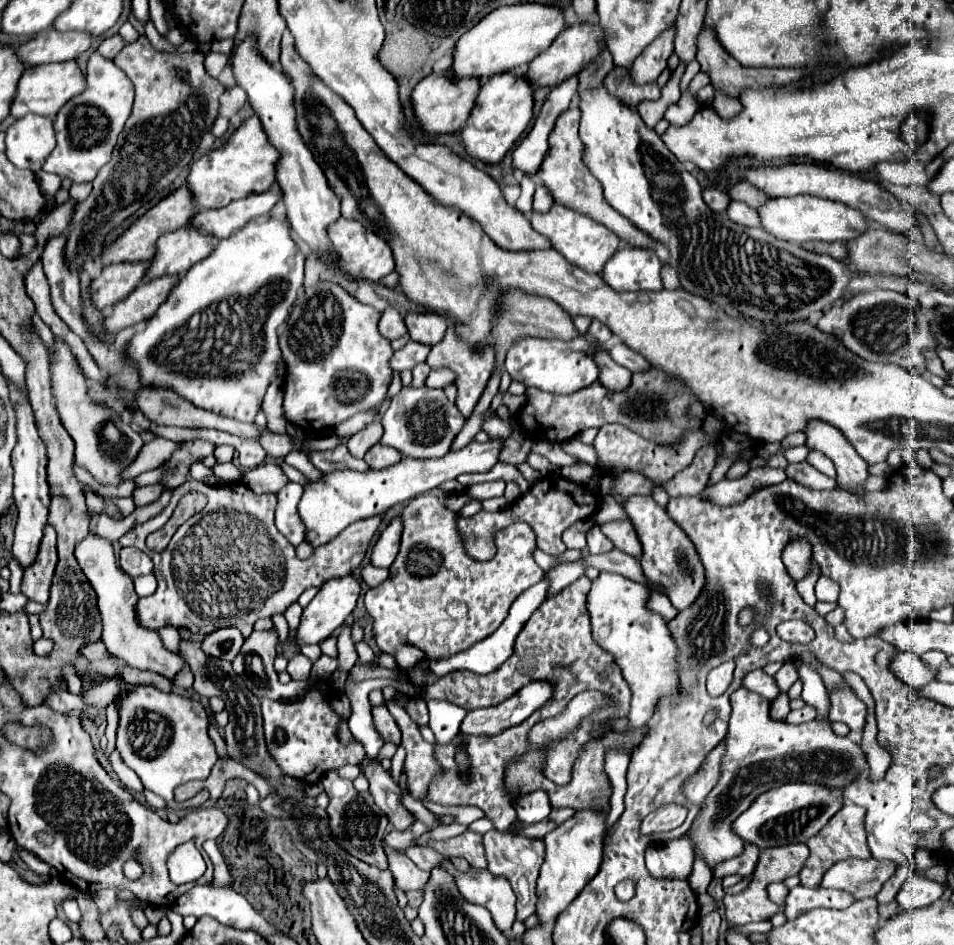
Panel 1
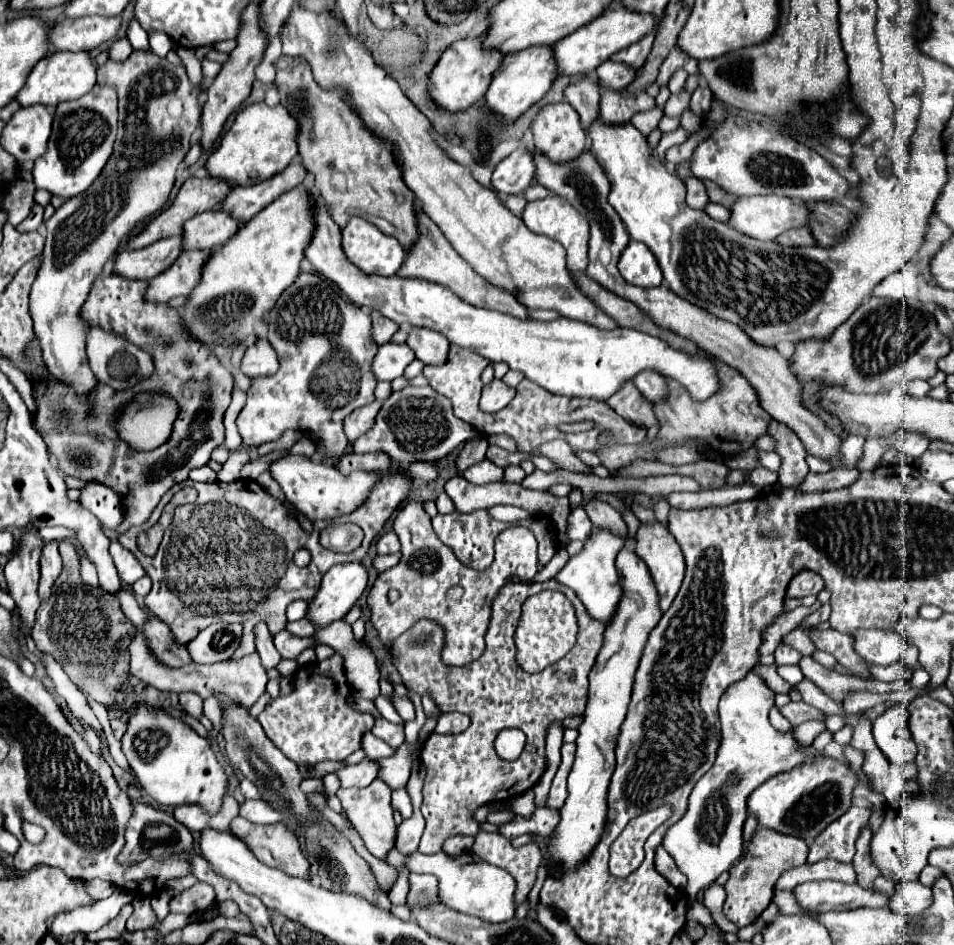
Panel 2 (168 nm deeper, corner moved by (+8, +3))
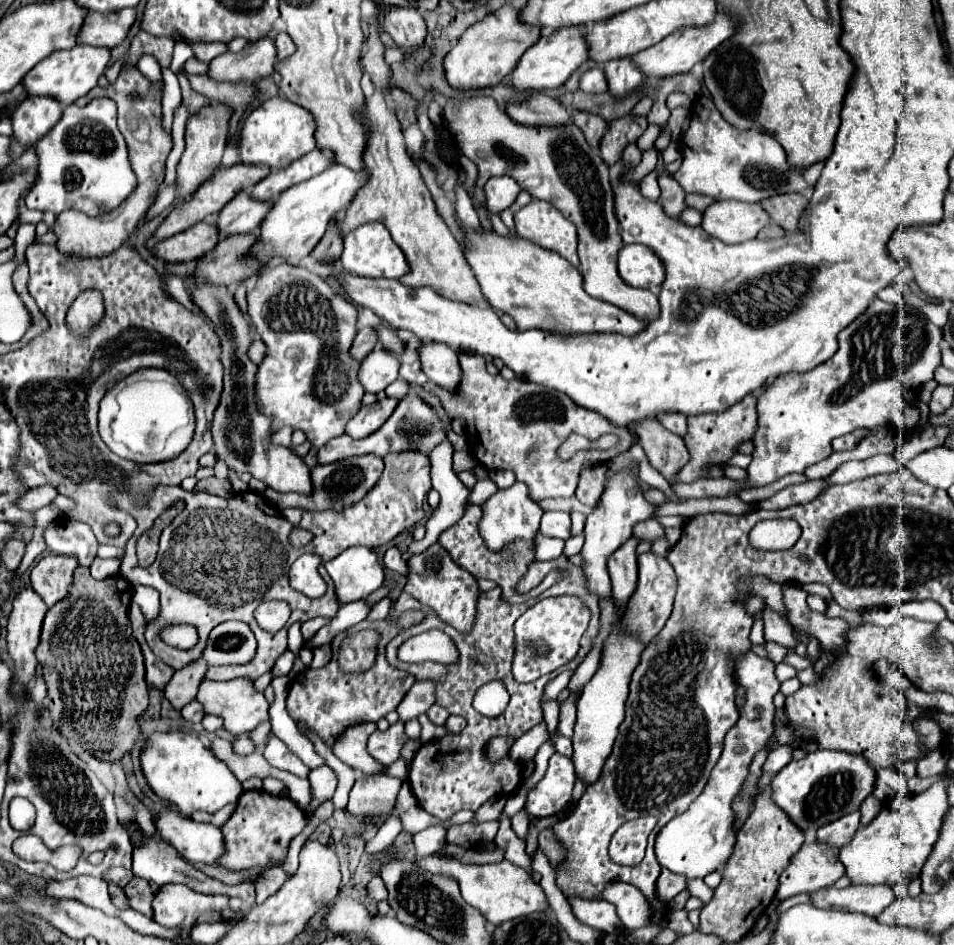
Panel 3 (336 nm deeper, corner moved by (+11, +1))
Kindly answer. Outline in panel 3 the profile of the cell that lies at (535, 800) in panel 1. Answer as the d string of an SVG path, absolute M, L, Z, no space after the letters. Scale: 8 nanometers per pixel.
M391 815L391 819L387 819L387 821L389 823L387 825L383 823L383 827L379 829L379 833L371 841L367 841L367 845L365 845L367 853L379 853L379 851L387 849L389 845L393 845L393 841L397 839L397 835L403 831L401 819L397 815Z

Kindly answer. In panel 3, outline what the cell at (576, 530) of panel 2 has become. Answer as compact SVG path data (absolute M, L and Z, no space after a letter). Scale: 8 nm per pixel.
M545 511L541 519L541 531L551 537L569 539L571 537L571 519L569 513L563 511Z

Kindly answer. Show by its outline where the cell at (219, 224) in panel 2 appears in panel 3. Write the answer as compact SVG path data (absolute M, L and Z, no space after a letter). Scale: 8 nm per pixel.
M239 193L231 203L227 203L213 221L213 227L219 235L239 235L239 233L255 233L263 215L269 211L269 203L253 201L249 193Z

